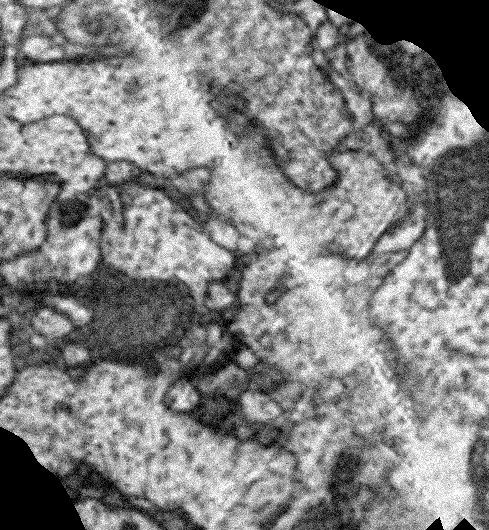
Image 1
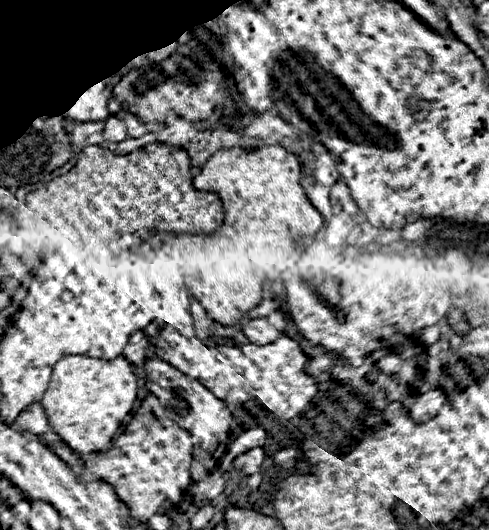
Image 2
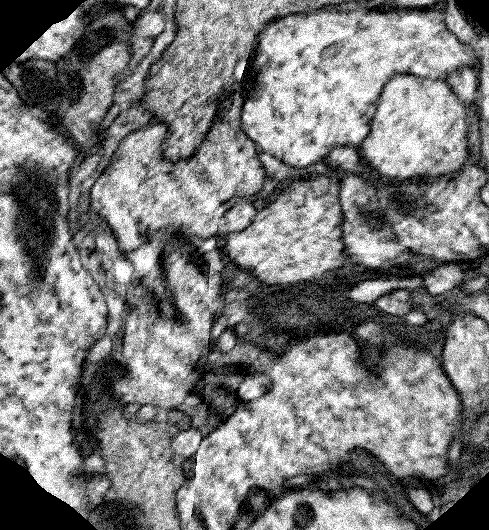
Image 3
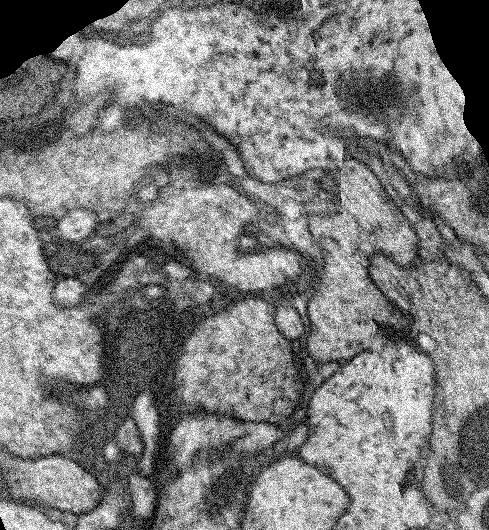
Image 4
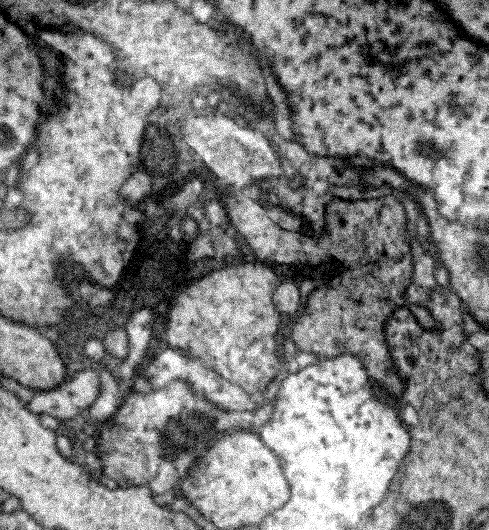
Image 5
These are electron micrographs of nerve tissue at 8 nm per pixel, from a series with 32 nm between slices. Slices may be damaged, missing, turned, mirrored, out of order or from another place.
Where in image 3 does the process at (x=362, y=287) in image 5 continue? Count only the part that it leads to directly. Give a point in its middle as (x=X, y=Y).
(x=139, y=192)

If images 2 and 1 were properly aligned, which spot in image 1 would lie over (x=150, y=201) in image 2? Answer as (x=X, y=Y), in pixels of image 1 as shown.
(x=285, y=112)

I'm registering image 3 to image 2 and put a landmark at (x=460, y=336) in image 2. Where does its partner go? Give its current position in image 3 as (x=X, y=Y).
(x=191, y=424)

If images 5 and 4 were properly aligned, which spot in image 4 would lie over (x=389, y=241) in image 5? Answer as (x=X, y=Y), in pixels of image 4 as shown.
(x=376, y=211)

